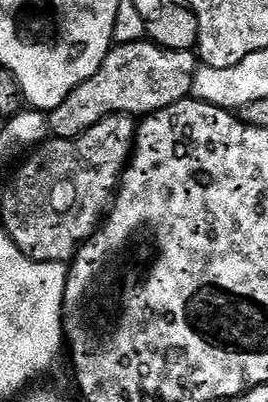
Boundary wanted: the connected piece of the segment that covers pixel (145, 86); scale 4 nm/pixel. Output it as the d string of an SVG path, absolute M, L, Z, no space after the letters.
M152 41L114 46L107 53L101 68L91 77L87 77L87 81L79 84L67 97L67 101L63 101L63 105L48 112L49 134L54 139L74 139L87 133L91 125L99 125L99 121L103 121L108 115L144 117L153 114L154 111L162 111L164 107L175 105L181 99L190 98L198 66L196 54L189 49L166 49Z

